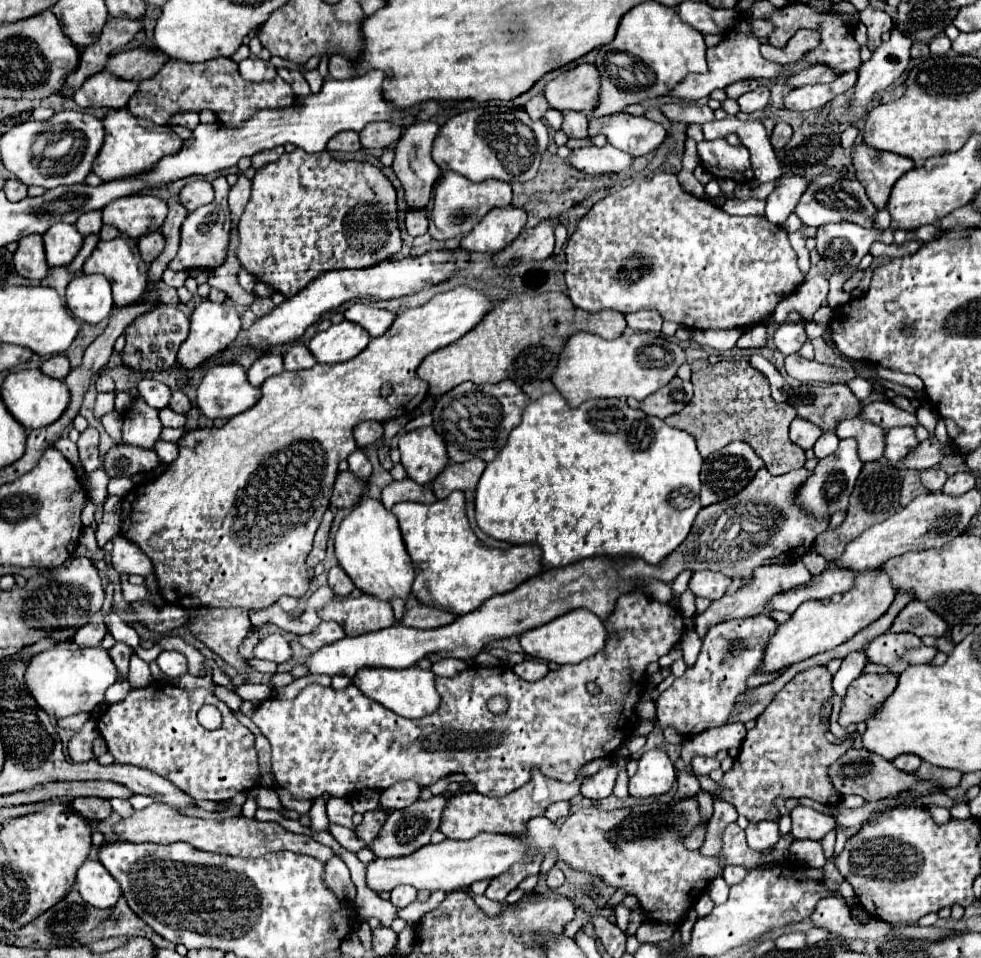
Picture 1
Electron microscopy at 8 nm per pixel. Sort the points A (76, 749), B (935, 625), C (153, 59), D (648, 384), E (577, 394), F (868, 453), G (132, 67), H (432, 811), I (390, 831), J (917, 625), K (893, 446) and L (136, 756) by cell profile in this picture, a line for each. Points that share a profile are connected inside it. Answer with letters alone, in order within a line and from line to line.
A
B J
C G
D E
F
H I
K
L

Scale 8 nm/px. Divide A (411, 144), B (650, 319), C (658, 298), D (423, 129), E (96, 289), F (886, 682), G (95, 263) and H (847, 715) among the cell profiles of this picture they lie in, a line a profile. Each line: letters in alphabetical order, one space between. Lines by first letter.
A D
B
C
E
F H
G

